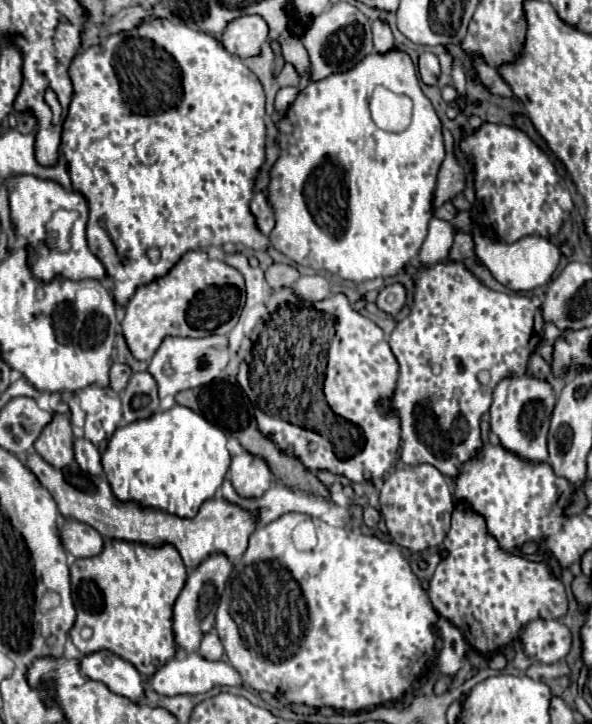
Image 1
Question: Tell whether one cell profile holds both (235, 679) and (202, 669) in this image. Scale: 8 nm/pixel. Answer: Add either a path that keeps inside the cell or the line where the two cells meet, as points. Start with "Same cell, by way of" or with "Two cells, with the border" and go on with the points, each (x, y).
Same cell, by way of (219, 676)

